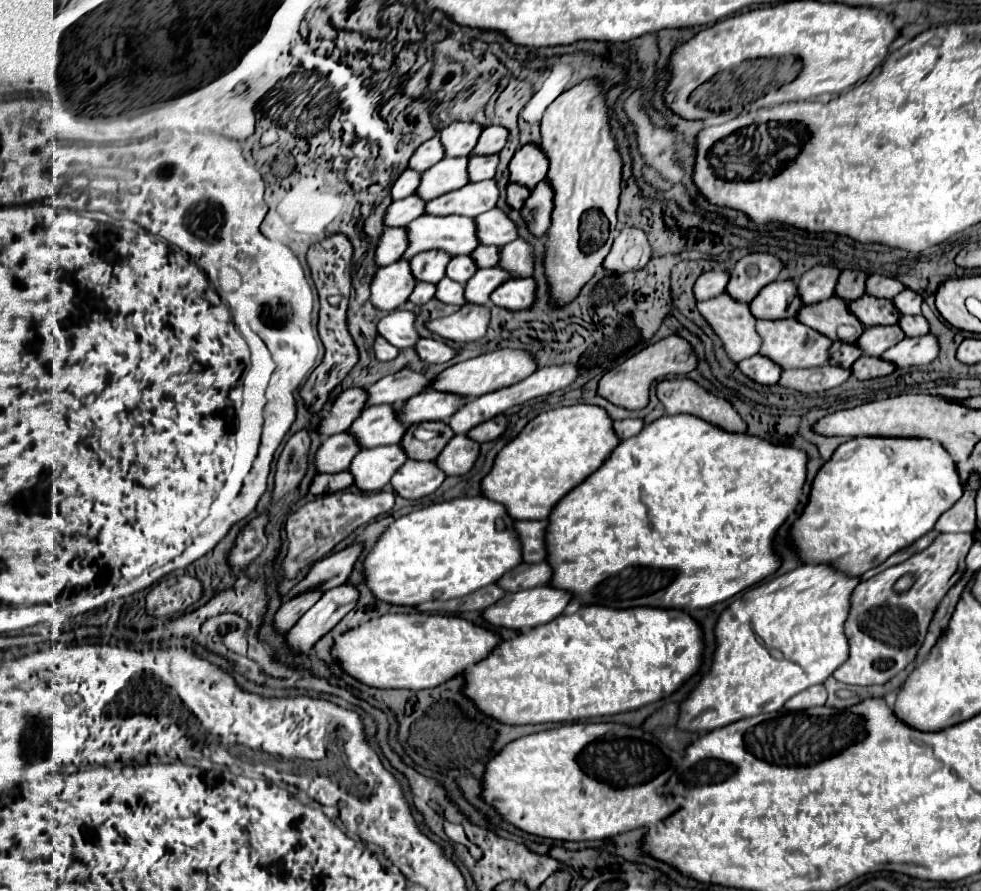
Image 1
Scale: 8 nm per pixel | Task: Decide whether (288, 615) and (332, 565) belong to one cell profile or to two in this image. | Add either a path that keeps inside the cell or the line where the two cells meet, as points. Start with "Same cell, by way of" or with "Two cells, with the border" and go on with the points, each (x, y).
Two cells, with the border (284, 601), (290, 600), (293, 596), (306, 592), (308, 589), (321, 589), (324, 591)

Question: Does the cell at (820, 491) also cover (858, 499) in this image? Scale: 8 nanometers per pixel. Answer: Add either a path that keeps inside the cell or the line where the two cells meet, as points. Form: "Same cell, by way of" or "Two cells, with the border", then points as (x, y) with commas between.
Same cell, by way of (823, 490)

